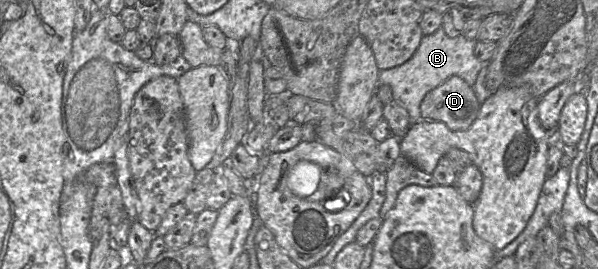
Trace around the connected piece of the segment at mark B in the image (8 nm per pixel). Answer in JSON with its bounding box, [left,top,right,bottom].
[378,27,484,122]

